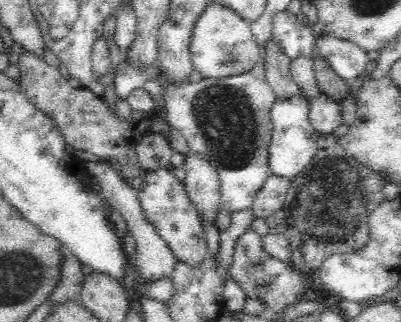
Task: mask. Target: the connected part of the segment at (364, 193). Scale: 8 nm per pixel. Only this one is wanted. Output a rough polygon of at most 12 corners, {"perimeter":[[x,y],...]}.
{"perimeter":[[319,136],[283,208],[303,264],[367,244],[385,178]]}

